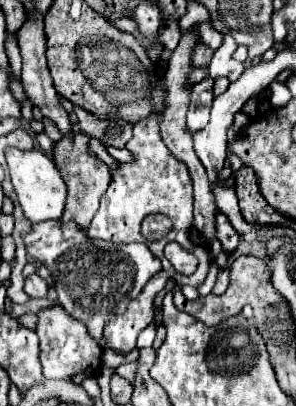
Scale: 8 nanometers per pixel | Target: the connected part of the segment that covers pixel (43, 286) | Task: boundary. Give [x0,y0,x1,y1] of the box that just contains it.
[24,273,50,299]

